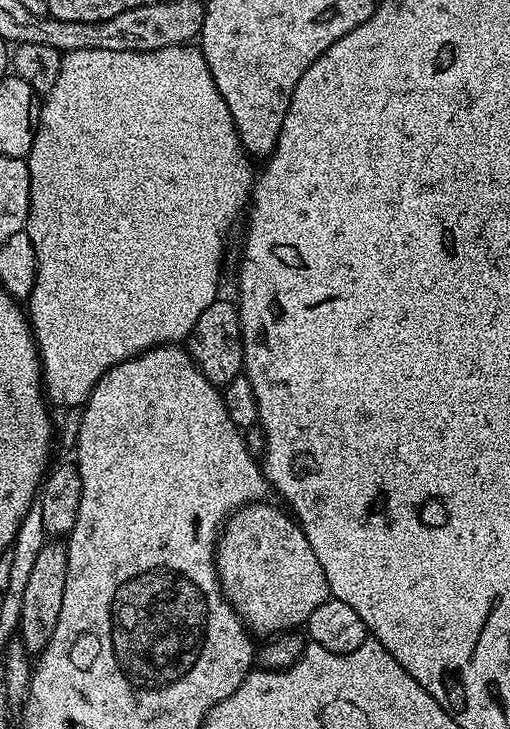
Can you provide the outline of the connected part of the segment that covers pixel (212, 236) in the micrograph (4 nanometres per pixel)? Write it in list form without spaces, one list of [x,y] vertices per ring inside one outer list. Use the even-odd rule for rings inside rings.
[[[182,44],[150,50],[149,52],[132,52],[127,48],[126,50],[74,50],[73,52],[63,53],[60,57],[58,82],[54,82],[54,90],[50,90],[47,96],[43,97],[40,105],[40,117],[36,123],[34,146],[30,146],[26,159],[30,170],[30,210],[28,211],[26,231],[29,234],[30,241],[34,244],[34,253],[37,254],[36,281],[32,292],[26,299],[26,315],[29,324],[32,326],[32,335],[36,337],[36,351],[40,357],[40,367],[42,369],[42,387],[47,399],[53,405],[56,403],[61,404],[64,408],[79,409],[88,401],[88,396],[94,390],[96,383],[115,364],[126,362],[146,350],[160,347],[161,344],[176,344],[183,341],[188,333],[192,331],[194,322],[198,322],[198,318],[202,318],[202,310],[206,310],[206,306],[210,306],[218,299],[219,292],[216,291],[220,288],[220,259],[224,256],[224,243],[228,240],[228,231],[231,230],[232,223],[239,218],[240,211],[242,211],[242,216],[246,205],[249,203],[254,183],[253,161],[248,153],[244,151],[240,141],[240,132],[236,129],[234,118],[226,106],[226,98],[222,98],[222,94],[218,94],[218,86],[214,86],[214,78],[210,74],[210,66],[206,66],[206,58],[200,53],[199,47]]]

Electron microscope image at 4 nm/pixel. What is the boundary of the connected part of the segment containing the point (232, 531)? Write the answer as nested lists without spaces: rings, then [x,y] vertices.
[[[268,503],[246,504],[233,512],[223,525],[220,539],[216,541],[216,577],[220,580],[224,599],[232,604],[245,625],[257,637],[263,638],[272,638],[304,626],[314,610],[330,599],[326,574],[314,550],[310,550],[304,531],[283,507],[275,508]]]

